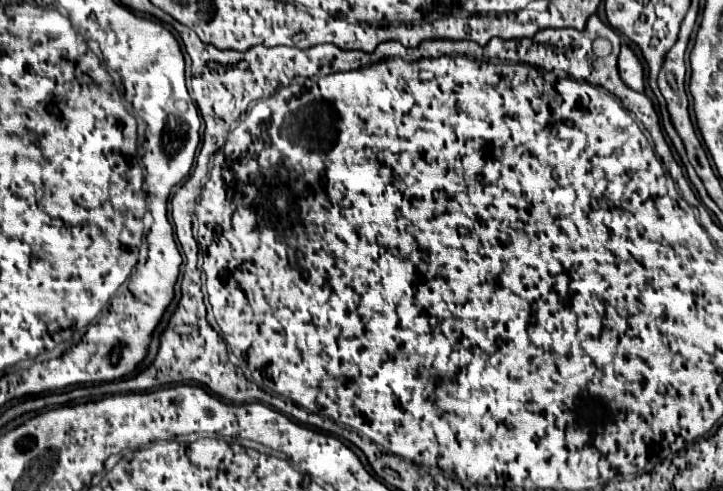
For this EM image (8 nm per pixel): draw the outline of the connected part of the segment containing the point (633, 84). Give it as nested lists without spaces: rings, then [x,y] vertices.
[[[623,45],[621,47],[621,53],[619,53],[619,73],[621,73],[621,79],[631,89],[643,93],[643,89],[645,89],[643,65],[641,65],[641,61],[637,59],[637,55],[627,45]]]

